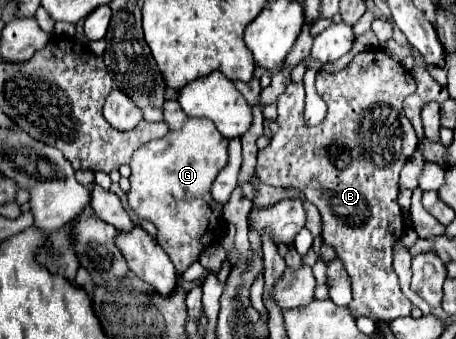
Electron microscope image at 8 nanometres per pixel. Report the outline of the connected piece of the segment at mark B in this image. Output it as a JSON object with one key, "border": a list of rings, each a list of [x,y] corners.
{"border":[[[369,50],[357,54],[349,66],[339,72],[317,72],[317,92],[327,104],[327,116],[319,126],[307,126],[303,120],[303,84],[289,82],[285,92],[277,98],[279,132],[271,144],[257,154],[257,176],[261,182],[277,188],[295,186],[303,190],[307,200],[317,206],[321,214],[323,242],[335,248],[343,260],[353,288],[353,300],[347,306],[351,316],[367,316],[371,320],[391,322],[401,316],[411,316],[411,302],[401,292],[397,274],[391,264],[391,252],[397,242],[393,232],[403,232],[403,214],[397,204],[399,172],[417,148],[417,136],[411,122],[403,114],[403,100],[415,92],[413,76],[383,50]]]}

